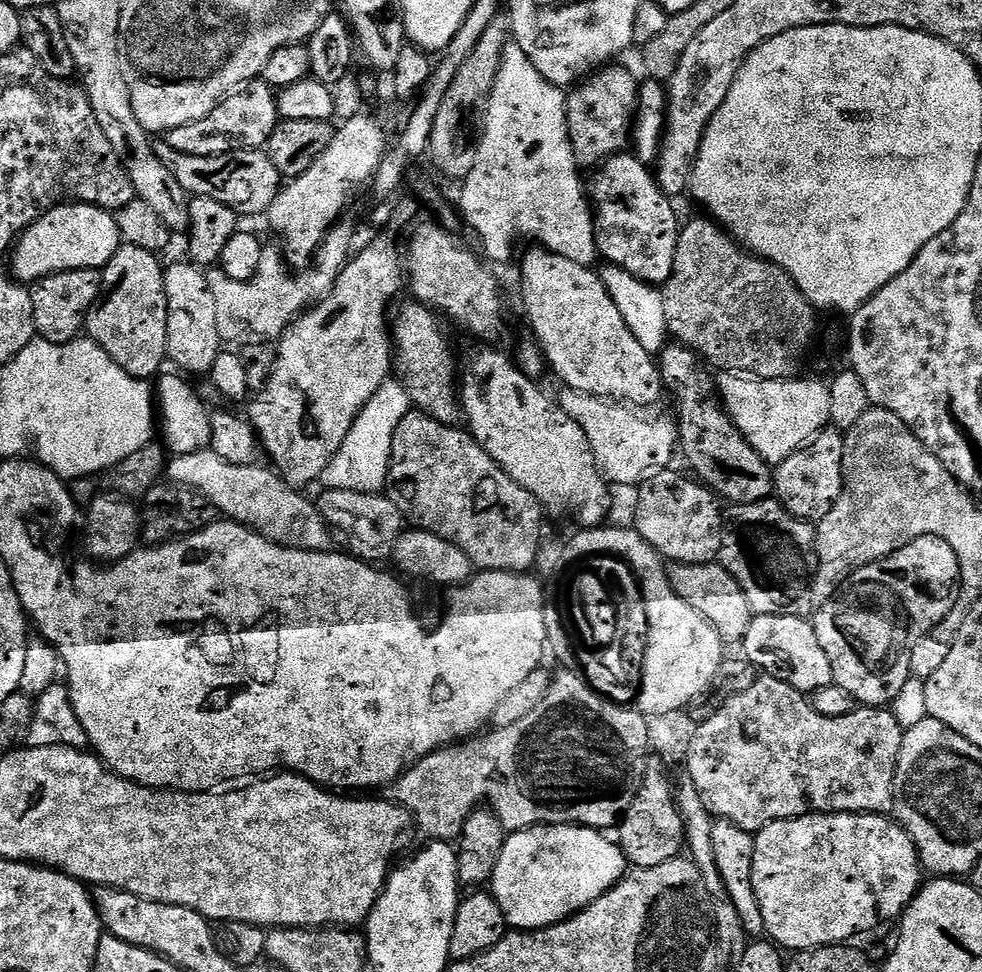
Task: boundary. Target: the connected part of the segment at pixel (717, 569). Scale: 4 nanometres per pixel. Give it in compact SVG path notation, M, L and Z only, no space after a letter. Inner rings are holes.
M672 562L667 565L667 569L670 586L674 586L678 598L694 606L694 610L698 610L698 614L702 614L702 618L706 618L706 622L714 626L721 640L743 641L754 613L740 583L720 563L678 564Z

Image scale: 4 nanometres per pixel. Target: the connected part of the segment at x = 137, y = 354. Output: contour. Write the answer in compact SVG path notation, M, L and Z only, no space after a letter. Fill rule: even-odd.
M121 243L118 251L112 255L110 262L105 264L102 269L102 291L96 305L90 310L88 315L88 322L86 325L87 335L96 345L102 350L106 350L106 354L112 361L117 364L122 370L126 370L126 374L130 374L135 380L143 380L145 382L151 381L151 376L155 377L163 364L166 364L166 357L168 355L168 339L166 338L166 318L168 317L168 303L166 302L166 290L164 289L164 269L165 265L160 264L161 257L157 253L150 250L142 250L133 244Z

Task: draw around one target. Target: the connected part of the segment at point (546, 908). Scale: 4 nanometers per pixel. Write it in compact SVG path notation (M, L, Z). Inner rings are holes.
M554 824L524 828L513 832L502 846L498 866L490 881L490 894L498 902L509 925L516 930L548 928L590 906L602 894L606 894L629 871L628 859L615 839L607 840L603 831L595 828L581 828L575 824Z

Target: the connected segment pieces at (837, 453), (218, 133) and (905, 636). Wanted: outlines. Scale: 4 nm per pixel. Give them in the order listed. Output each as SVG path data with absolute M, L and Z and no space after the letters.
M829 426L817 434L812 443L775 465L774 496L791 516L805 522L818 522L834 510L834 502L838 502L844 489L844 437L843 431Z
M254 79L232 95L226 96L206 118L178 126L166 133L168 144L182 154L198 155L201 158L225 155L240 149L263 149L281 121L276 97L277 93L264 79Z
M937 536L911 540L894 555L887 556L885 560L875 560L873 564L867 564L851 576L842 592L844 601L840 604L840 617L836 624L844 635L845 646L854 655L861 656L868 668L844 668L841 672L839 669L838 683L854 697L857 705L883 708L891 705L894 698L898 698L902 686L906 686L912 676L914 646L918 646L918 642L929 636L938 626L938 622L942 622L942 618L950 614L950 610L956 605L959 587L958 558L950 542Z

